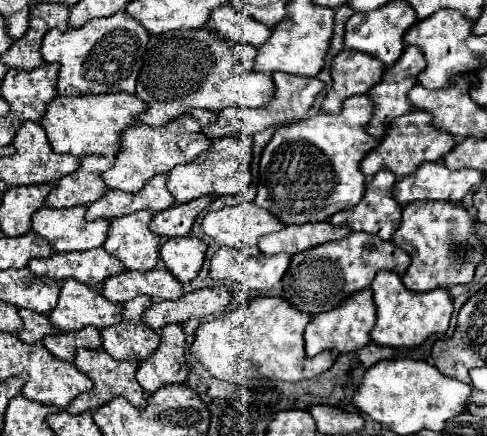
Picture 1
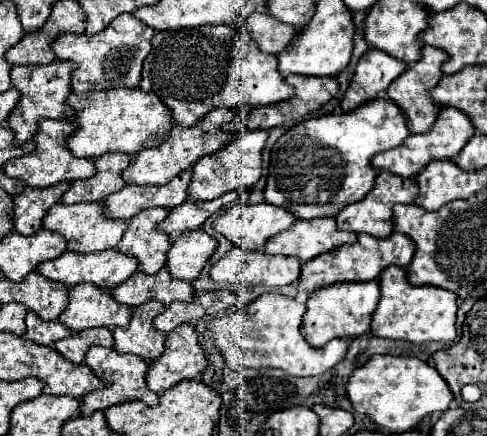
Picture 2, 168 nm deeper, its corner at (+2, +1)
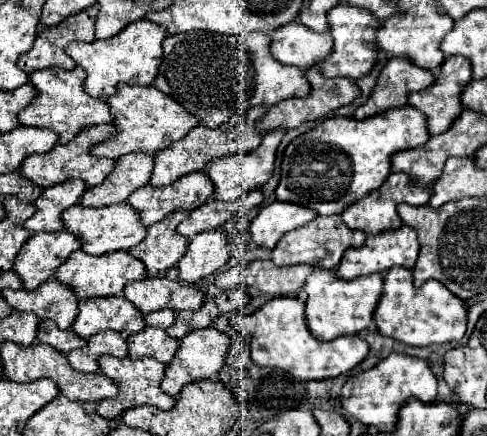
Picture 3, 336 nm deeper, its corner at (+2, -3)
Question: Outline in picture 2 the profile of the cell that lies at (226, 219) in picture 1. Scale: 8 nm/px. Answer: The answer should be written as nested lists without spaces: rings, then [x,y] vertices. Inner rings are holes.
[[[268,203],[238,205],[228,209],[214,221],[214,229],[222,233],[232,245],[248,251],[260,251],[272,235],[288,229],[296,217],[282,207]]]

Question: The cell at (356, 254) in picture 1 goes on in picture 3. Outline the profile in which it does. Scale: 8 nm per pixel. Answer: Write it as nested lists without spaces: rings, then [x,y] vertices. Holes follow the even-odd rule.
[[[402,225],[400,229],[394,229],[394,231],[384,231],[382,235],[372,235],[364,241],[362,247],[350,247],[338,269],[336,269],[336,275],[342,277],[342,279],[356,279],[360,275],[372,275],[372,273],[386,273],[390,267],[394,265],[400,265],[400,267],[406,267],[406,269],[412,269],[414,263],[416,263],[416,257],[418,257],[418,237],[416,237],[416,231],[408,225]]]

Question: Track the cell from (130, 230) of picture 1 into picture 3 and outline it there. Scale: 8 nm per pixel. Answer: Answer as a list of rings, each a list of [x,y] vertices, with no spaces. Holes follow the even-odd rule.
[[[176,211],[162,221],[148,227],[146,239],[130,249],[130,255],[146,265],[150,277],[162,277],[166,269],[174,267],[188,249],[188,239],[176,227],[188,217],[188,211]]]

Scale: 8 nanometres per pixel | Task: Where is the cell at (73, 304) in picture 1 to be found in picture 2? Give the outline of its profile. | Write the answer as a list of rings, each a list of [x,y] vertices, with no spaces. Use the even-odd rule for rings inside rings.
[[[80,283],[68,291],[68,307],[58,321],[72,331],[90,327],[126,327],[130,323],[132,309],[112,299],[108,291],[90,283]]]

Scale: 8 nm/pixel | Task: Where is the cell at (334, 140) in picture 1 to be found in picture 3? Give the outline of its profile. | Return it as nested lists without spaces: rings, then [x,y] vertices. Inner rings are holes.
[[[406,105],[400,109],[392,109],[368,119],[352,119],[352,117],[332,117],[326,119],[322,127],[316,127],[300,137],[296,137],[284,151],[282,161],[282,179],[276,189],[276,197],[280,201],[290,201],[304,205],[318,215],[340,215],[350,203],[354,203],[358,197],[368,195],[370,191],[378,189],[386,177],[392,171],[390,157],[398,151],[412,149],[418,145],[424,145],[430,139],[430,131],[426,127],[426,117],[422,117],[422,111]]]

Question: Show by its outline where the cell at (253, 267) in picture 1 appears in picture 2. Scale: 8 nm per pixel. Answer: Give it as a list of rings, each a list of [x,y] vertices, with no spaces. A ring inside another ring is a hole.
[[[232,247],[222,259],[218,259],[210,277],[214,281],[228,283],[250,283],[264,287],[282,287],[290,285],[300,277],[302,261],[286,255],[264,255],[242,251],[240,247]]]

